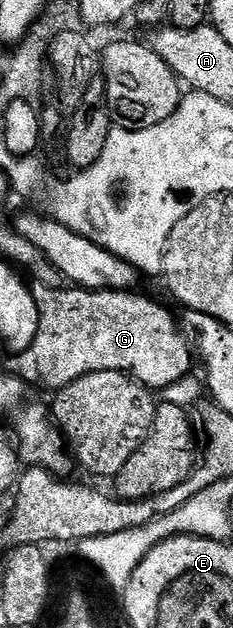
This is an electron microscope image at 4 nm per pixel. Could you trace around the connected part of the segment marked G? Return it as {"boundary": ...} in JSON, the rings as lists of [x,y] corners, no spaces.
{"boundary":[[[54,289],[49,292],[47,299],[44,297],[38,299],[39,307],[39,331],[36,333],[35,340],[32,341],[30,350],[24,355],[26,367],[17,368],[16,374],[23,383],[33,385],[33,383],[43,383],[46,387],[54,387],[53,389],[61,389],[66,387],[72,381],[76,381],[80,377],[84,377],[88,373],[96,373],[97,371],[123,371],[125,375],[132,379],[137,379],[146,387],[151,389],[165,389],[173,385],[173,383],[181,383],[186,375],[191,374],[190,367],[190,351],[192,355],[192,347],[188,342],[187,336],[180,330],[179,324],[176,322],[176,315],[169,311],[166,307],[161,307],[154,299],[149,299],[146,295],[134,295],[133,290],[129,291],[88,291],[85,289]]]}

